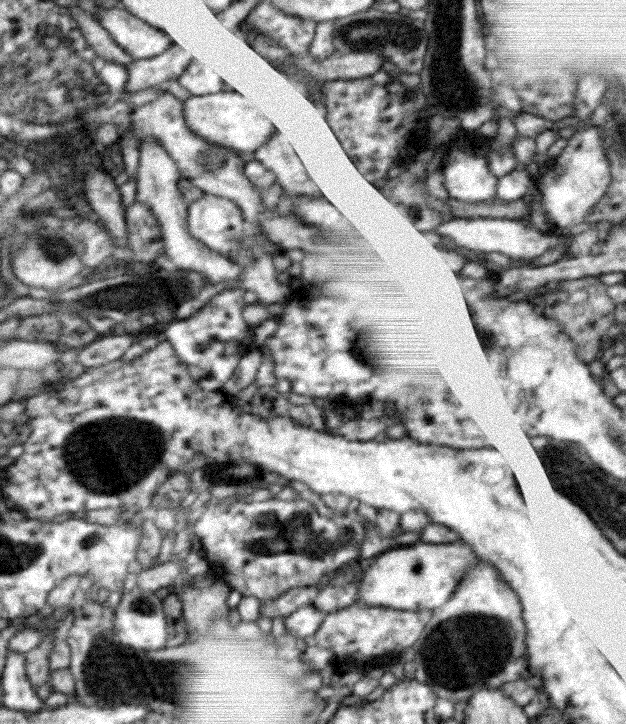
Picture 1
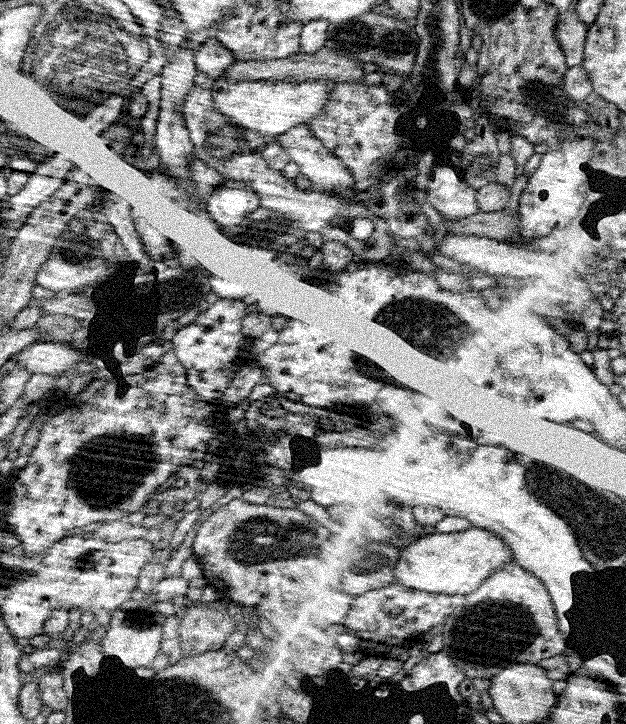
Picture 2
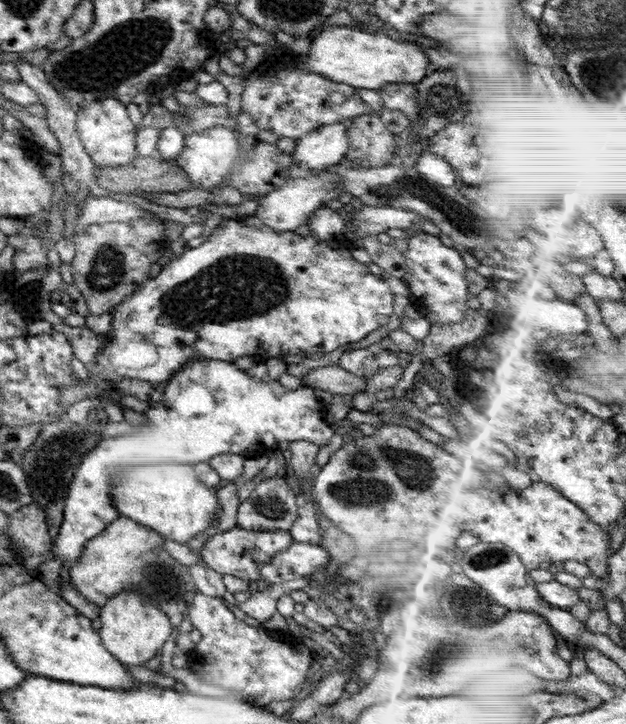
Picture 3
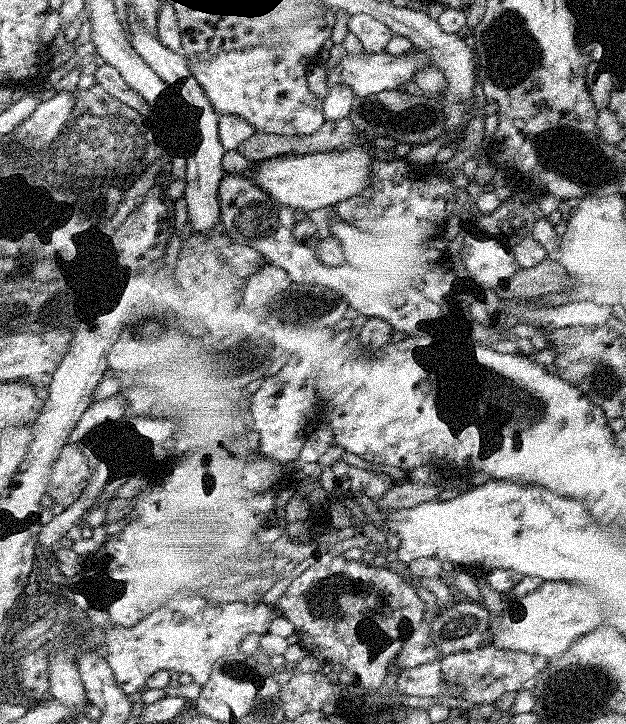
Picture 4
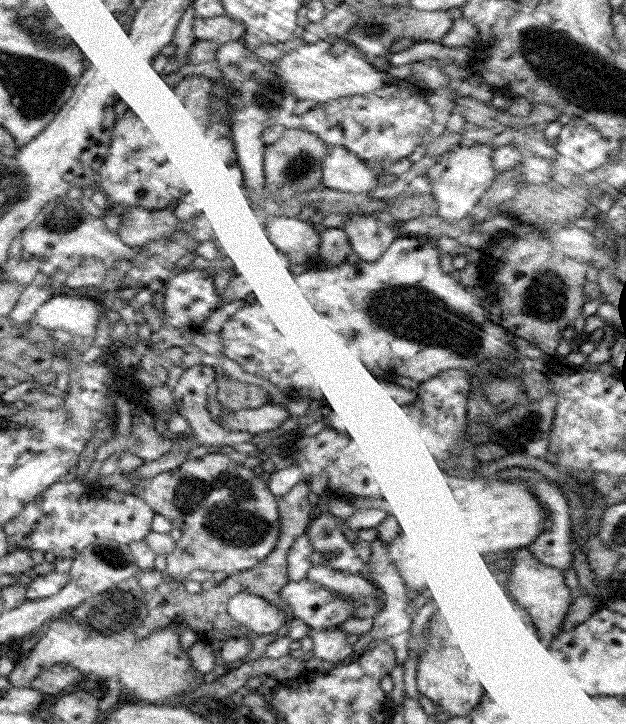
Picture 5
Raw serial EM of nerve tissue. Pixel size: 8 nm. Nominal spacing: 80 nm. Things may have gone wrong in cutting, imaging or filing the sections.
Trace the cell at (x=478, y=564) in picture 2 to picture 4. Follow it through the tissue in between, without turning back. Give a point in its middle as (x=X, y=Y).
(x=547, y=622)

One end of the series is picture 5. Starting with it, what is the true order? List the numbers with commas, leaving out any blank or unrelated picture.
5, 3, 4, 2, 1

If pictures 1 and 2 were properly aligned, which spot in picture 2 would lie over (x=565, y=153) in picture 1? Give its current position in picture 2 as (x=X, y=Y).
(x=541, y=170)

